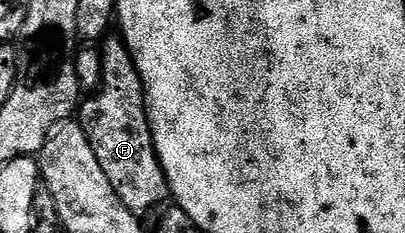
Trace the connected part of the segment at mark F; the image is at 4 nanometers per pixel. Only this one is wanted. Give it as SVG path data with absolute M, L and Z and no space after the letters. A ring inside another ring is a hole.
M104 38L101 43L99 88L80 102L77 121L85 137L89 137L89 145L105 172L105 177L109 177L113 193L117 193L125 209L129 209L137 217L144 217L154 207L162 208L168 202L167 178L155 152L151 123L147 119L147 98L143 92L143 82L137 73L137 65L122 38L111 38Z

